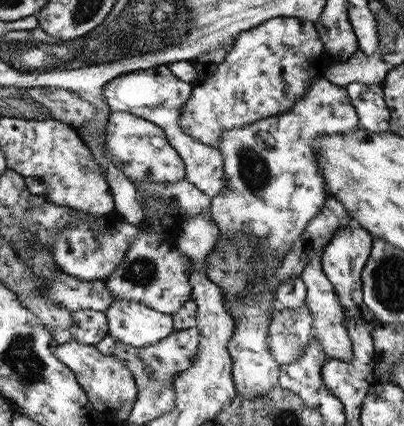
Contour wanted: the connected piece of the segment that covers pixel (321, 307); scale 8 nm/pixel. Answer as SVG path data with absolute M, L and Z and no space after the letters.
M321 253L306 265L305 269L300 274L300 278L306 285L306 305L312 313L313 337L317 338L321 349L331 358L340 359L343 361L351 361L352 346L347 328L345 327L345 314L343 313L342 305L337 301L334 285L327 279L327 276L322 272Z

